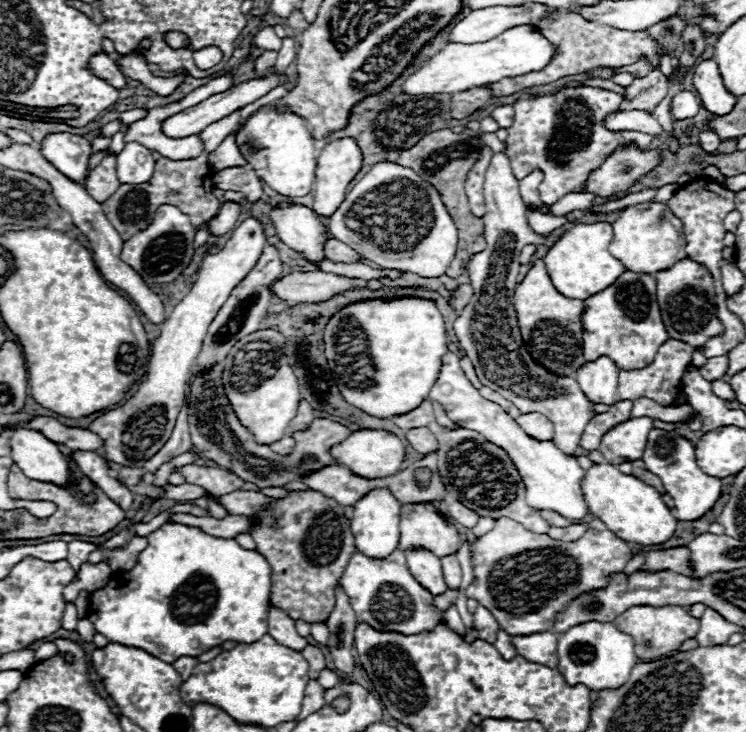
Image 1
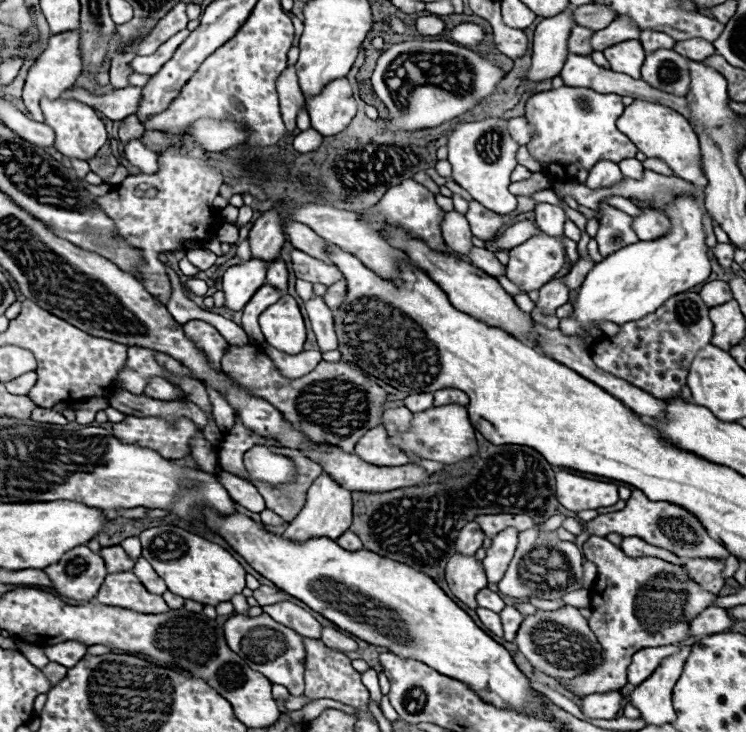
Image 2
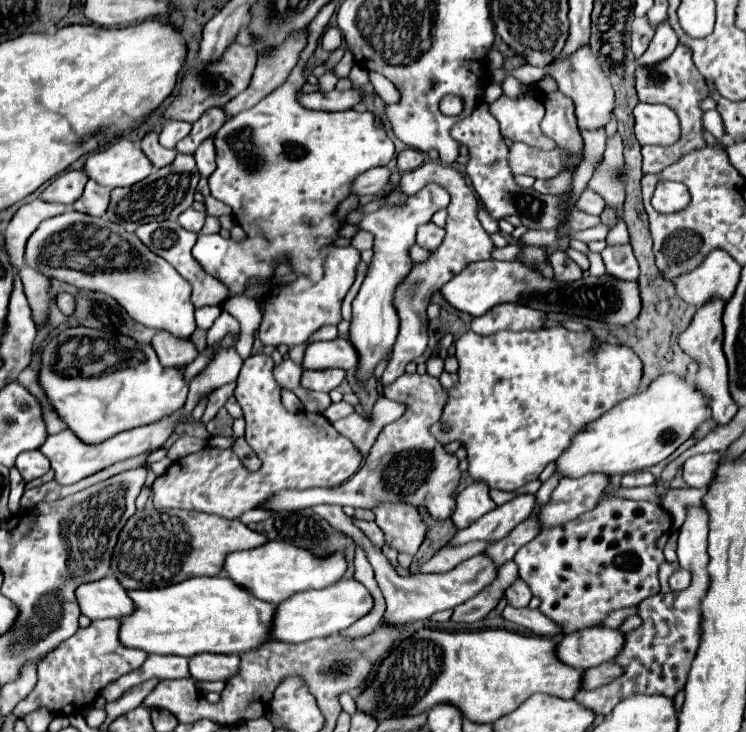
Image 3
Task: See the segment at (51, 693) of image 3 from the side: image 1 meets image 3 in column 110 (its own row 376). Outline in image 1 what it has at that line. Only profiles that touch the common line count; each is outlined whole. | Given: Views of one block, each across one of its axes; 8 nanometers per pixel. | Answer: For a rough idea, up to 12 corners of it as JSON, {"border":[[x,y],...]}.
{"border":[[668,338],[652,364],[620,370],[618,398],[670,406],[694,346]]}

